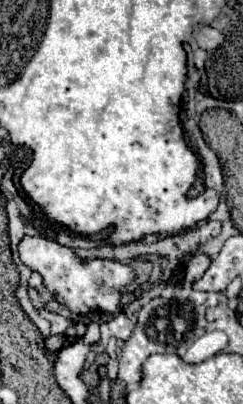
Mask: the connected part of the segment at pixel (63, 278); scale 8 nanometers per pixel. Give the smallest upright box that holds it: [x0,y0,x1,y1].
[18,237,134,315]

